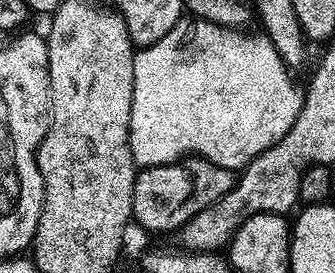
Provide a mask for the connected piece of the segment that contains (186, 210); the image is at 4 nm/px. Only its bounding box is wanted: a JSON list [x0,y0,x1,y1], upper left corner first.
[133,156,235,230]

